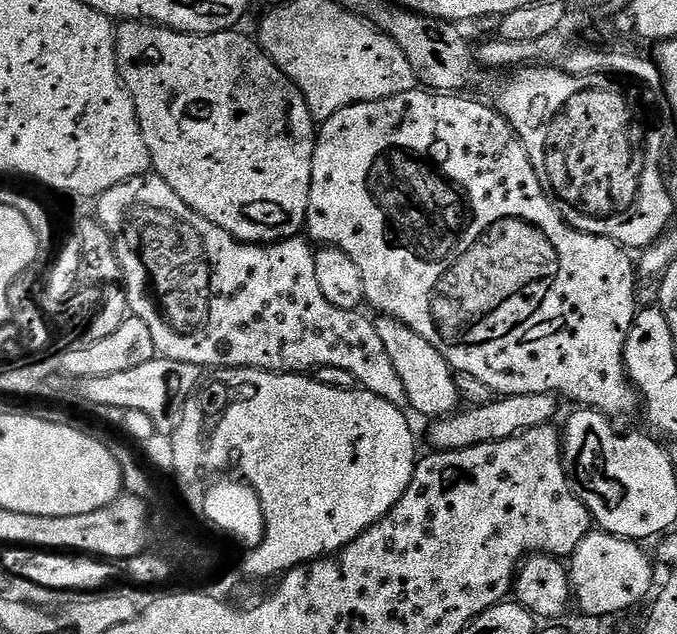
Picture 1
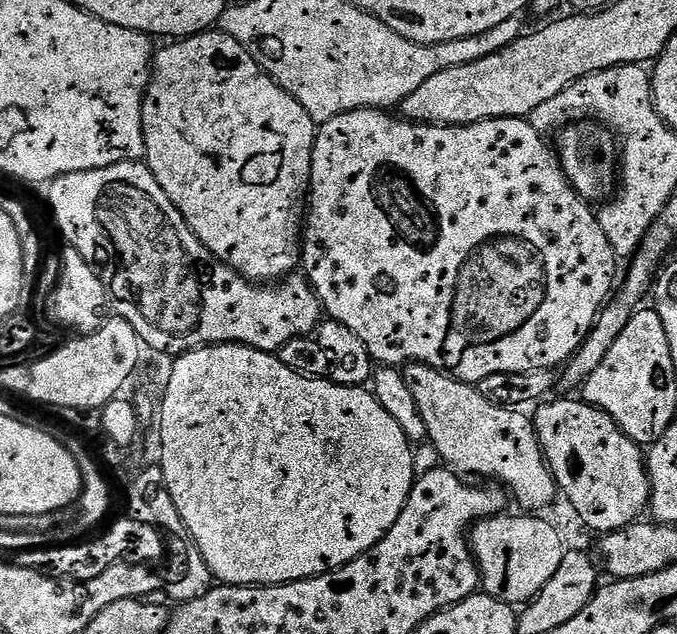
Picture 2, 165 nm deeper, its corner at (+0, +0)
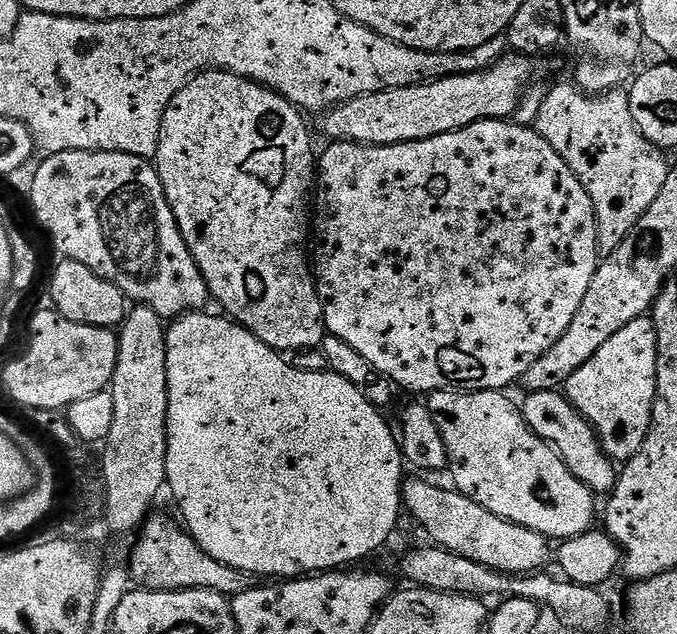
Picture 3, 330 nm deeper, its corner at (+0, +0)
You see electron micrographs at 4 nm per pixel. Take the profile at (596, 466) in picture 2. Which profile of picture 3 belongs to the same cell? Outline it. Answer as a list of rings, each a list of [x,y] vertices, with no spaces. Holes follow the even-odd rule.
[[[563,391],[554,392],[528,392],[525,395],[522,411],[524,421],[538,438],[545,442],[557,452],[566,462],[570,474],[578,478],[594,494],[611,493],[612,487],[616,485],[618,475],[617,465],[605,454],[600,446],[600,437],[597,436],[592,425],[589,424],[581,412],[568,401]]]

